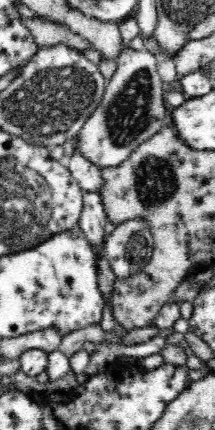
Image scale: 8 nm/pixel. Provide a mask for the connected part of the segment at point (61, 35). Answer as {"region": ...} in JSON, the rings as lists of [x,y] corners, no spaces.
{"region":[[[40,16],[34,18],[23,17],[21,22],[29,29],[39,49],[66,45],[78,50],[94,50],[92,43],[77,35],[60,23],[48,21]]]}

